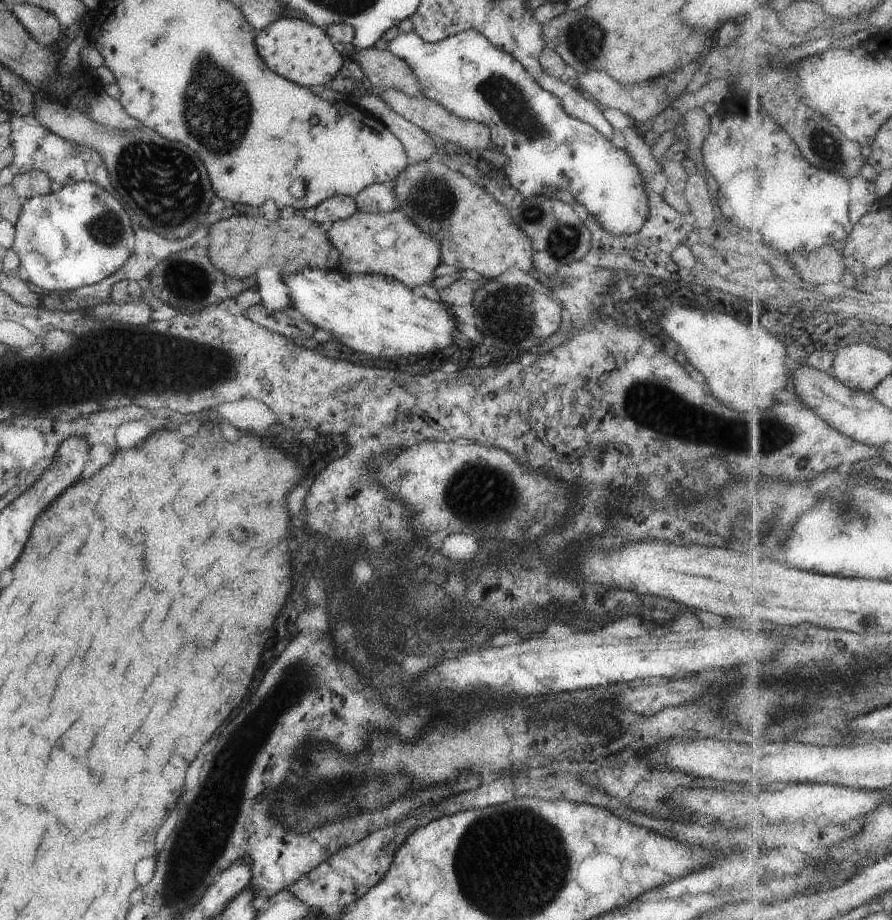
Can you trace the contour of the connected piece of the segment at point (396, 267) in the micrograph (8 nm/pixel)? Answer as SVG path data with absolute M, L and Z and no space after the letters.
M397 209L386 213L355 211L351 216L337 219L324 227L326 237L340 256L337 270L348 275L381 275L395 279L410 289L429 283L433 269L440 263L440 248L435 239L421 234L417 226Z

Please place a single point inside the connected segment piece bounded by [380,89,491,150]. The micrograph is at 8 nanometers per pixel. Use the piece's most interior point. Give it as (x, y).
(421, 112)

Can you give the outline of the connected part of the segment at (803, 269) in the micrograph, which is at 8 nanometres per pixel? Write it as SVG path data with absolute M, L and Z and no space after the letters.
M831 244L812 253L791 254L790 259L800 272L803 283L839 282L848 269L844 251L837 250Z

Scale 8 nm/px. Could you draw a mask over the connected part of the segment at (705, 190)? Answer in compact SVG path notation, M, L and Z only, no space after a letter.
M696 172L686 178L684 197L690 213L695 217L694 229L707 228L717 219L716 207L711 205L712 193L705 183L704 174Z

